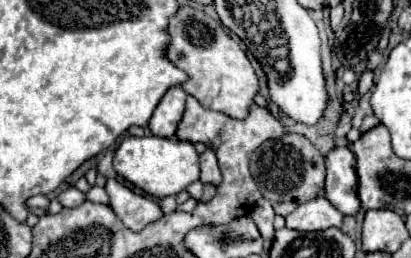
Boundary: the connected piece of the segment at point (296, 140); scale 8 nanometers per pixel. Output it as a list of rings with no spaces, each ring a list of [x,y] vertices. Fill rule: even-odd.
[[[288,133],[258,147],[250,159],[250,171],[260,187],[260,193],[272,203],[274,211],[284,217],[292,213],[300,203],[318,197],[324,189],[324,157],[300,133]]]

